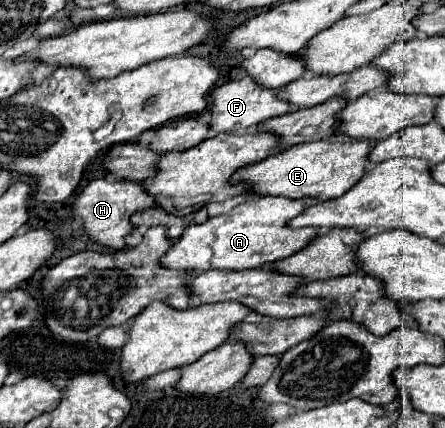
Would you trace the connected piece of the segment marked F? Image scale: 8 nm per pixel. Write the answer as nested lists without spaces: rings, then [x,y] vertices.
[[[252,78],[230,80],[210,92],[210,104],[208,104],[210,122],[208,122],[208,126],[216,132],[240,134],[248,128],[254,128],[262,120],[282,116],[290,110],[292,110],[292,106],[286,106],[286,102],[278,102],[278,90],[260,90],[260,86]]]

